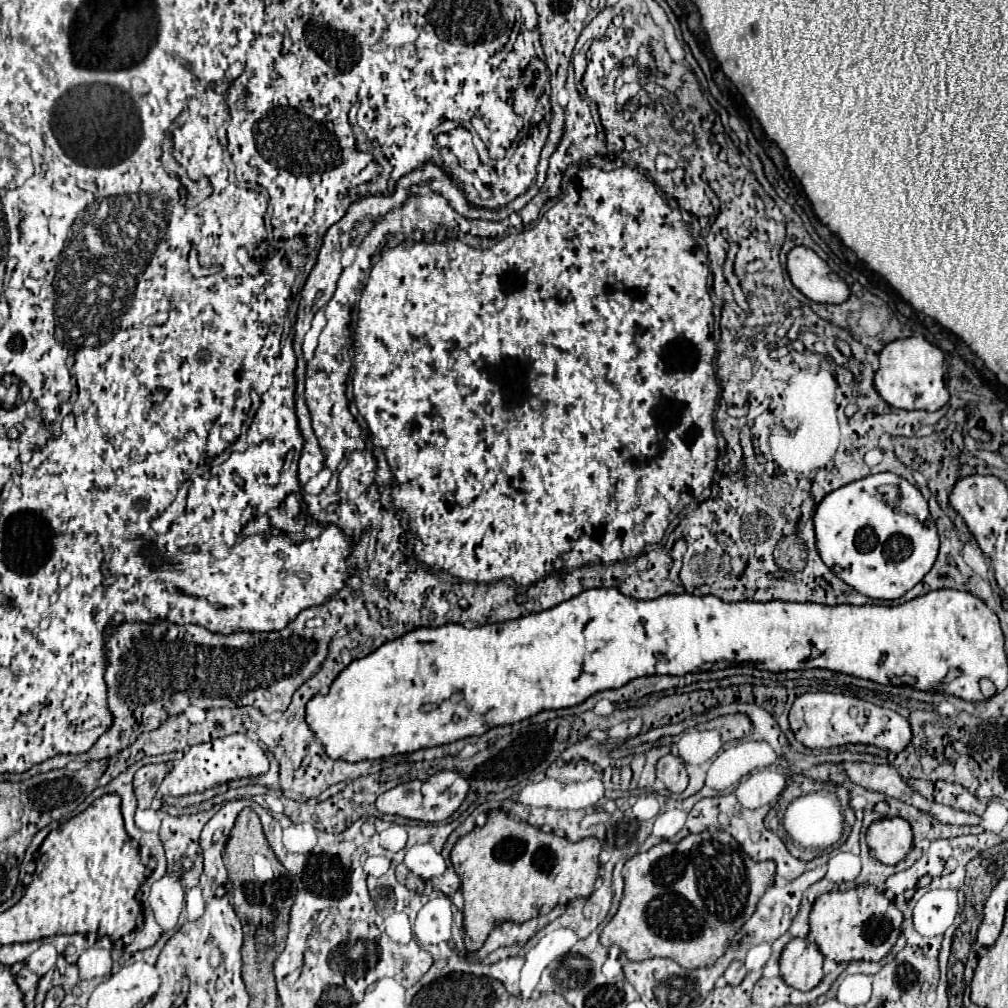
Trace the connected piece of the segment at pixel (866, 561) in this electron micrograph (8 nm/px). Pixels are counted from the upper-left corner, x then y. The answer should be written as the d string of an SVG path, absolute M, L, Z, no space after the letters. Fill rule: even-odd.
M877 473L869 475L865 479L853 481L837 491L831 491L815 509L815 535L817 535L817 551L823 559L823 563L841 577L847 585L851 585L855 591L871 597L871 599L899 599L909 589L913 589L933 567L937 553L939 553L939 535L935 521L929 513L929 505L921 491L905 481L903 477L895 473ZM893 483L899 487L899 501L895 505L889 505L877 495L877 489L881 485Z

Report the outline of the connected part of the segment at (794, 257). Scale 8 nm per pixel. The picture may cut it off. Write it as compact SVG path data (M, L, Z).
M793 247L787 255L787 271L793 285L815 303L845 303L849 285L809 247Z

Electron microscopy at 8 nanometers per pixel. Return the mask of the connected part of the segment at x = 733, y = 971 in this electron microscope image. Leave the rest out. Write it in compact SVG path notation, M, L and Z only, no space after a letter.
M733 961L729 967L727 967L727 971L725 971L725 979L727 979L727 983L729 985L739 985L741 981L743 981L743 977L747 975L747 969L745 969L745 965L741 963L741 961Z

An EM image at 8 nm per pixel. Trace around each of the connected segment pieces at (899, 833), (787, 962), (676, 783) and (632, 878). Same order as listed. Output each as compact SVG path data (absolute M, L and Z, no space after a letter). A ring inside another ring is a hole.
M905 819L873 821L867 829L867 845L885 865L899 863L913 847L913 831Z
M793 939L781 953L781 977L799 991L813 989L823 979L823 955L807 939Z
M667 753L657 761L657 779L663 781L671 793L683 793L689 785L685 763L673 753Z
M703 831L703 833L697 833L697 835L687 835L677 845L669 843L669 841L661 841L659 845L651 847L647 853L637 853L635 857L631 857L625 863L625 867L623 867L623 879L625 879L623 901L621 901L621 907L615 913L615 917L605 925L605 929L601 933L601 943L605 947L619 945L623 949L623 953L627 955L627 959L631 959L631 961L645 961L645 959L651 959L651 957L667 957L667 959L673 959L675 963L679 963L685 969L699 969L699 967L713 965L727 951L731 939L737 935L737 931L743 927L743 923L753 915L753 911L757 907L757 901L765 893L765 889L771 885L773 875L775 875L775 863L773 861L753 861L753 859L749 859L749 855L745 855L741 845L725 831Z

